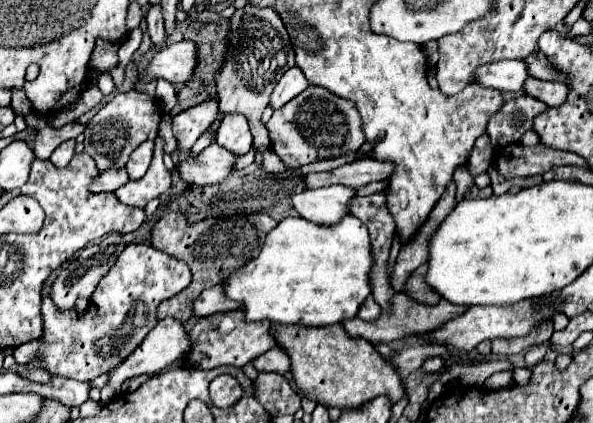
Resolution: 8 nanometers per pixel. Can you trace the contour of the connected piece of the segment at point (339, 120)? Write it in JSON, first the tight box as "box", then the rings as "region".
{"box":[265,86,365,168],"region":[[[309,86],[297,98],[275,110],[265,124],[271,138],[271,150],[291,168],[301,168],[311,162],[355,154],[365,144],[361,132],[361,116],[351,100],[341,100],[321,86]]]}

